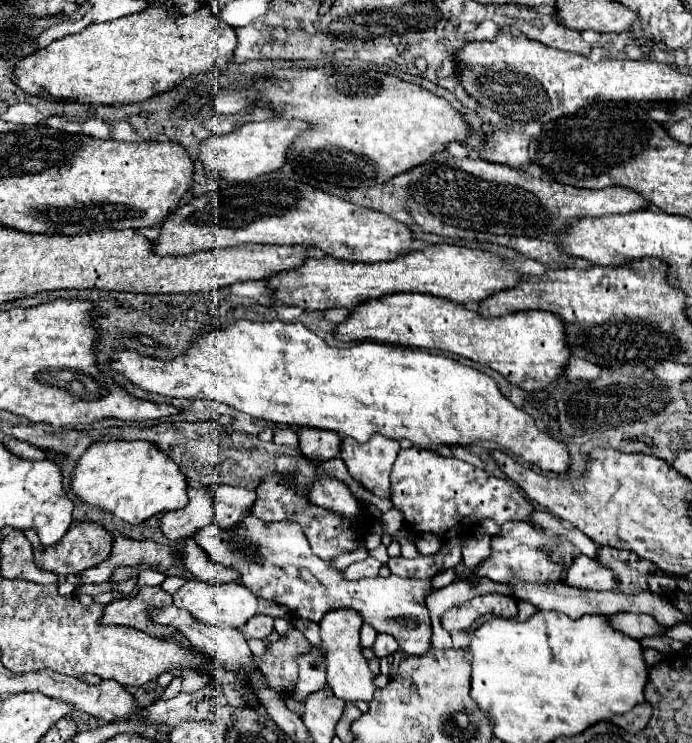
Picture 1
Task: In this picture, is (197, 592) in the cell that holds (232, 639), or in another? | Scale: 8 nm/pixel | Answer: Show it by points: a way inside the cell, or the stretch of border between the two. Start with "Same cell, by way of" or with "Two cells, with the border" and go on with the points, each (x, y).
Two cells, with the border (172, 604), (177, 609), (187, 610), (196, 620), (202, 621), (205, 625), (227, 624), (232, 628), (239, 629)

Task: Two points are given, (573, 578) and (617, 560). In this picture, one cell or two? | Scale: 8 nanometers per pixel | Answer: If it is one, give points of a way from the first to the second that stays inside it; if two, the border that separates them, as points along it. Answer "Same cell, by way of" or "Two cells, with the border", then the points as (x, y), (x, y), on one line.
Two cells, with the border (597, 560), (599, 560), (601, 565), (612, 569), (613, 573), (616, 573), (616, 576), (620, 578), (620, 583), (616, 590)

